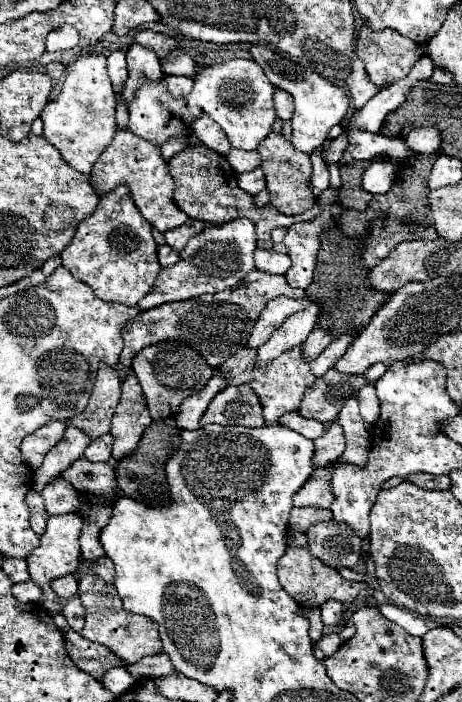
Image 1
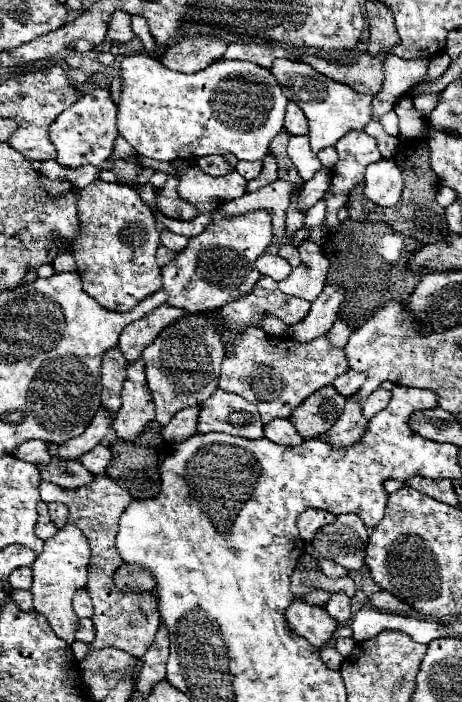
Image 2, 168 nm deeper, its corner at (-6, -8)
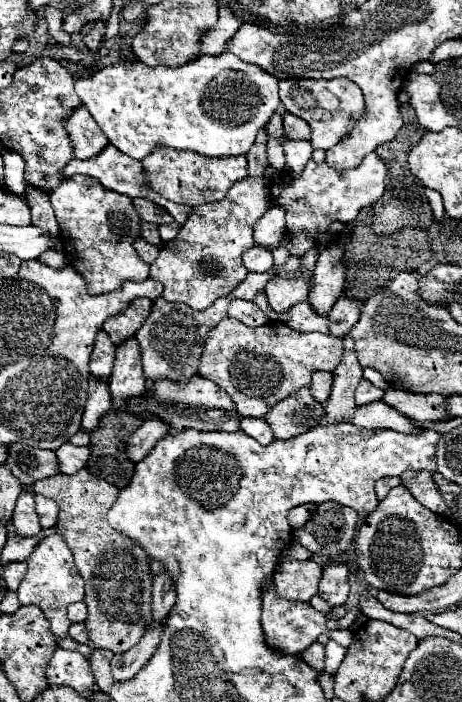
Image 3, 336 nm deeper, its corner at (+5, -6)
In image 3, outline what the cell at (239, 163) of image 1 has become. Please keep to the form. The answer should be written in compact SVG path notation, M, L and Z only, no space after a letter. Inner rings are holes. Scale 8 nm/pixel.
M157 146L147 158L141 160L145 172L145 184L157 194L165 196L171 202L201 206L211 198L225 198L227 190L241 178L247 176L247 158L245 156L203 156L197 152L181 152L167 146Z

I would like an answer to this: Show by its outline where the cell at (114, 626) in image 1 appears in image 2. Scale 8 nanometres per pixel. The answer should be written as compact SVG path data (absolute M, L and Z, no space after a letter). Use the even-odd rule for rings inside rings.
M96 476L92 484L88 484L84 488L76 488L76 490L66 490L66 488L60 488L56 484L42 480L38 490L46 504L62 502L68 506L68 510L70 510L68 522L82 530L82 534L86 536L90 550L92 550L92 558L88 564L86 590L94 602L92 622L96 628L96 638L92 644L86 644L86 642L72 644L76 660L84 660L84 656L90 650L100 650L100 648L118 648L118 650L132 654L134 658L142 658L146 654L146 650L152 646L154 636L160 628L160 616L156 612L154 596L150 592L146 592L146 594L120 592L112 584L114 570L124 564L114 546L114 538L118 532L118 516L122 516L122 512L130 506L132 496L126 490L122 490L118 484L112 484L112 480L108 476Z

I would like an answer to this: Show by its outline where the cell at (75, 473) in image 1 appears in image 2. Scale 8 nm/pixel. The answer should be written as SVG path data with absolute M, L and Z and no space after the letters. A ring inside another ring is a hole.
M54 456L50 464L40 466L40 478L68 490L76 490L80 486L94 482L94 474L88 472L80 460L66 462L66 460L60 460L58 456Z

